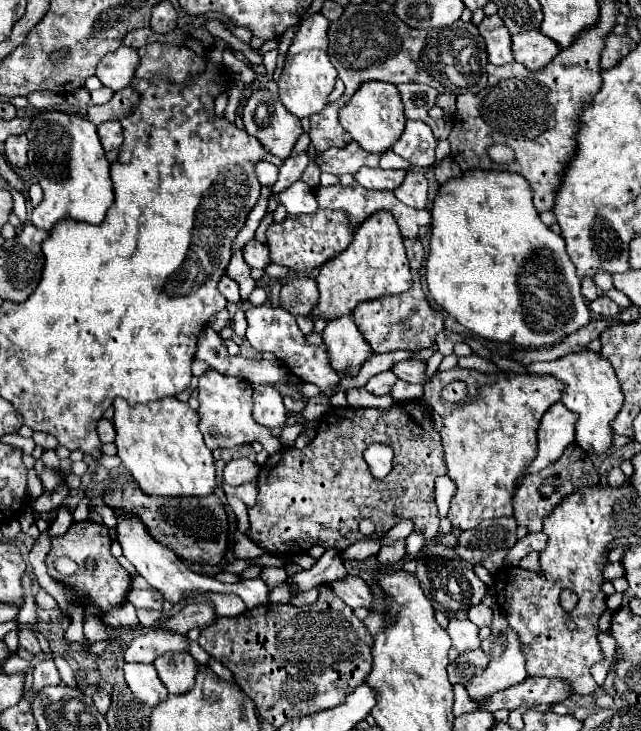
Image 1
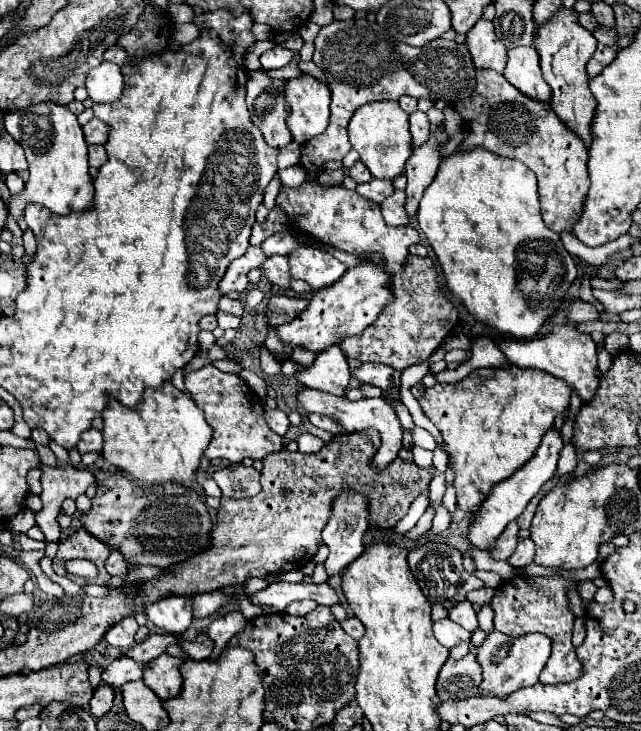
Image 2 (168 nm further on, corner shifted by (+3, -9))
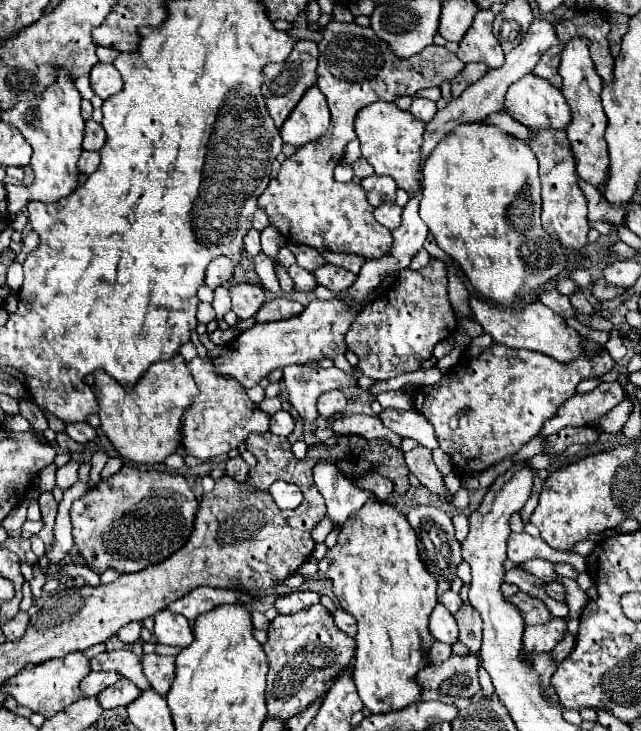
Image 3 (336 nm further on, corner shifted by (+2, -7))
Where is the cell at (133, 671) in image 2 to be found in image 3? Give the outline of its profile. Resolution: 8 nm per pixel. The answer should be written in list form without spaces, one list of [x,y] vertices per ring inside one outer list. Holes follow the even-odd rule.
[[[90,672],[90,674],[82,680],[80,688],[82,688],[84,696],[96,696],[96,694],[100,694],[104,688],[116,684],[120,678],[122,678],[122,676],[118,676],[118,672]]]

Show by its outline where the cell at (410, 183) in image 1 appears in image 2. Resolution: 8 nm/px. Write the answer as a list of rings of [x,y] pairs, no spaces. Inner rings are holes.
[[[399,190],[381,202],[381,214],[389,226],[409,224],[403,204],[405,204],[405,192],[399,192]]]

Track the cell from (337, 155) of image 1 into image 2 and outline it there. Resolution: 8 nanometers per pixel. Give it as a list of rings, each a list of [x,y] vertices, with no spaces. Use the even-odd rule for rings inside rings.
[[[357,160],[357,162],[353,164],[353,168],[351,168],[351,178],[353,178],[357,184],[361,184],[361,182],[369,182],[373,176],[371,176],[371,172],[365,168],[365,164],[363,164],[361,160]]]

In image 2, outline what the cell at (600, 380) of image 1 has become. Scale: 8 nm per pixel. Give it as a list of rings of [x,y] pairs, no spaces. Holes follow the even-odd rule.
[[[557,324],[551,328],[551,332],[543,334],[541,338],[539,336],[531,338],[531,340],[503,338],[503,340],[497,340],[497,346],[511,364],[517,364],[519,368],[539,368],[539,370],[545,370],[545,372],[565,380],[567,384],[573,386],[573,390],[579,392],[583,402],[589,402],[593,398],[593,392],[599,386],[599,380],[595,374],[597,346],[587,332],[581,332],[575,326]]]

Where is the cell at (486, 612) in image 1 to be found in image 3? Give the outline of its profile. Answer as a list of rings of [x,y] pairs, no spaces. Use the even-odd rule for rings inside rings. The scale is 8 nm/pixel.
[[[448,590],[442,598],[440,598],[440,602],[452,612],[452,614],[456,614],[458,610],[460,610],[460,606],[462,606],[462,600],[460,600],[460,596],[458,594],[454,594],[452,590]]]

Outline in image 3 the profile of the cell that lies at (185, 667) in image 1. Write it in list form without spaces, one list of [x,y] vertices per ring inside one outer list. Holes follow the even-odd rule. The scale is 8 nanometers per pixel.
[[[146,654],[142,658],[142,668],[144,668],[144,676],[148,678],[150,686],[160,694],[166,696],[170,690],[170,684],[174,680],[174,656],[158,656],[158,654]]]

